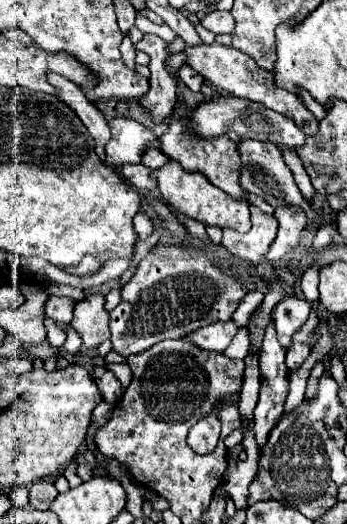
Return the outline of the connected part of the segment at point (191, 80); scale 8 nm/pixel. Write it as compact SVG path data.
M183 66L183 68L179 70L179 76L181 76L181 82L183 82L187 88L191 88L193 92L199 92L199 88L201 88L201 84L203 84L203 76L199 76L197 72L191 72L191 68L187 68L187 66Z

